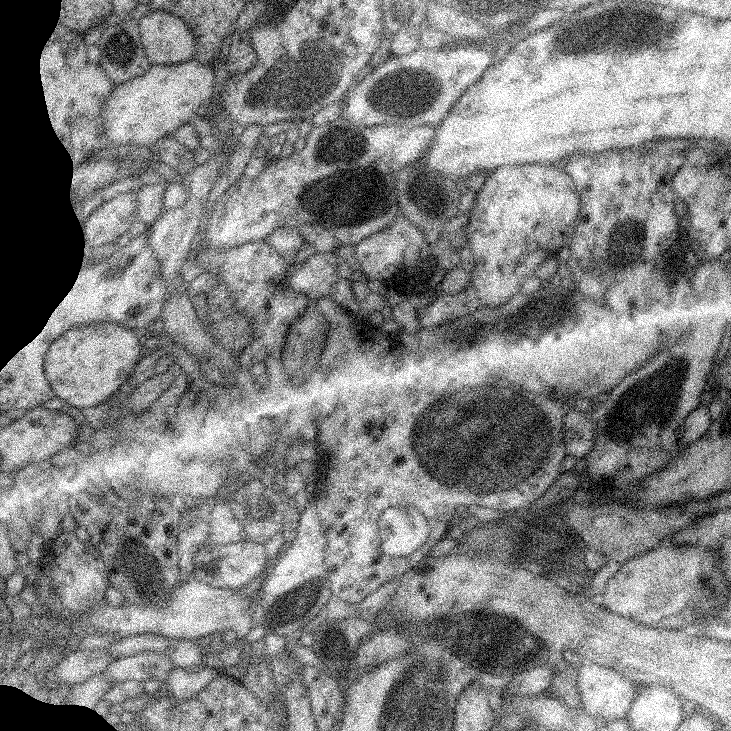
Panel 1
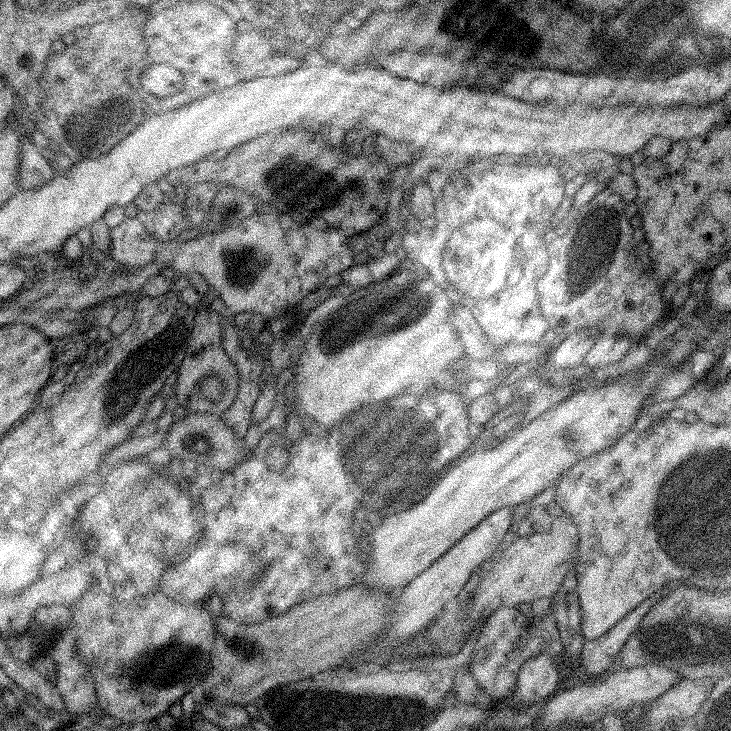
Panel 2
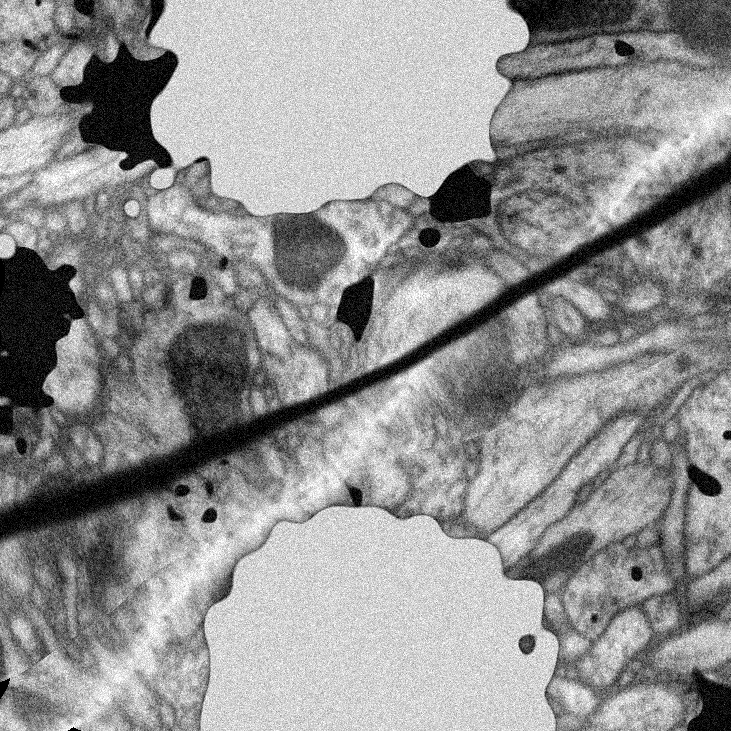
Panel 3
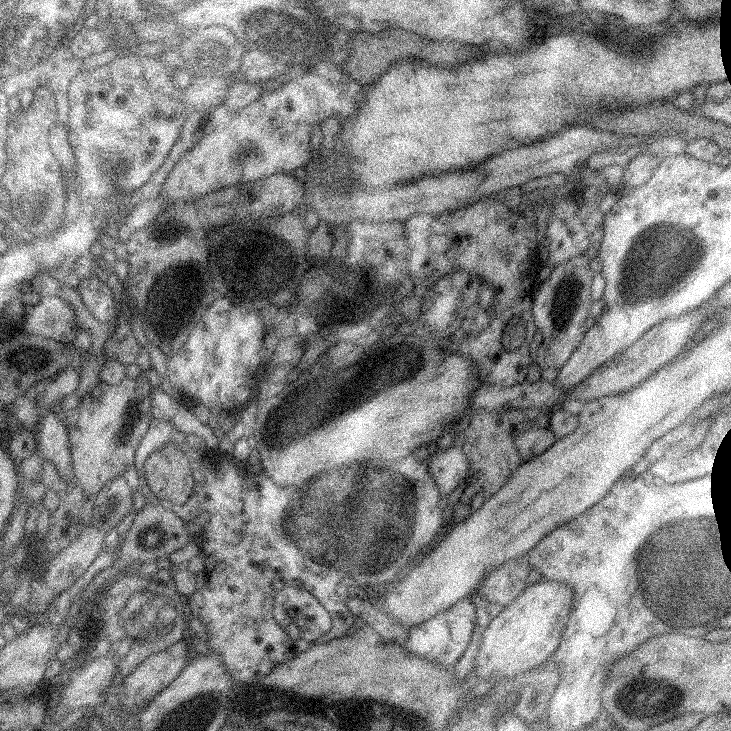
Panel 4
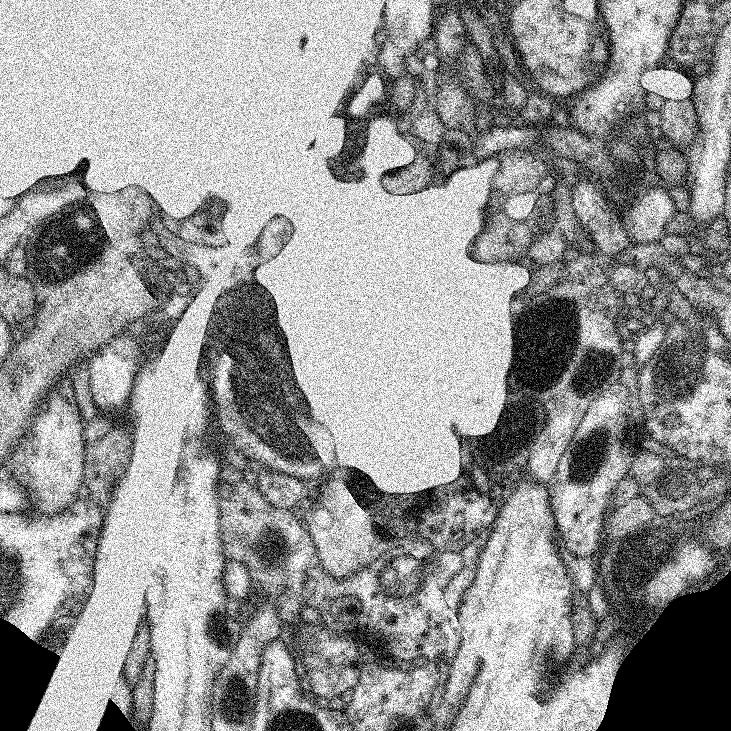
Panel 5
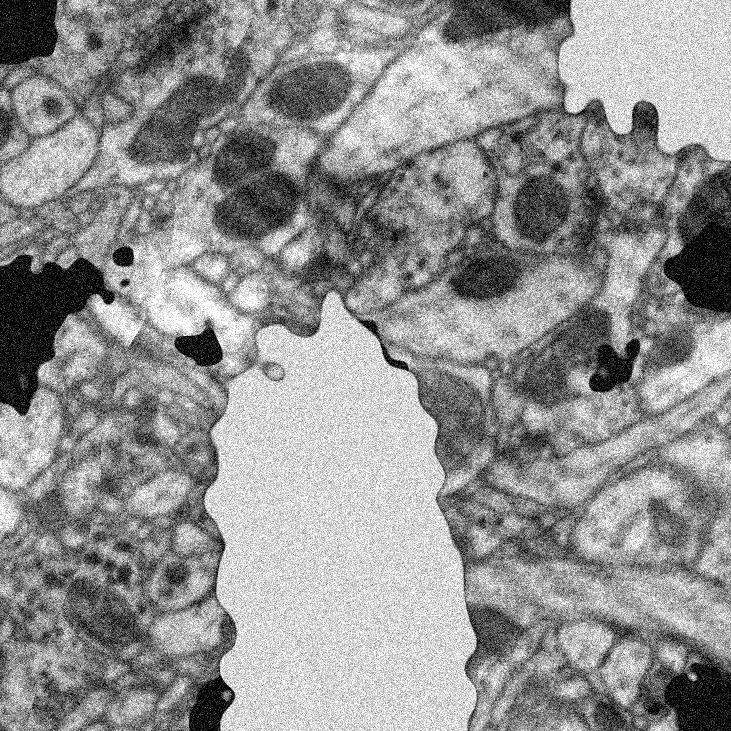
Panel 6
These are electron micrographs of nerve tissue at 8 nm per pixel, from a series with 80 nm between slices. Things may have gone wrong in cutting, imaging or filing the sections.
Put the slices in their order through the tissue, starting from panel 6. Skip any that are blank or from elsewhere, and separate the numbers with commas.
6, 1, 5, 4, 2, 3

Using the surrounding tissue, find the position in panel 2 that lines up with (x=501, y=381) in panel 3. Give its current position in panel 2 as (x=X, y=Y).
(x=421, y=470)

